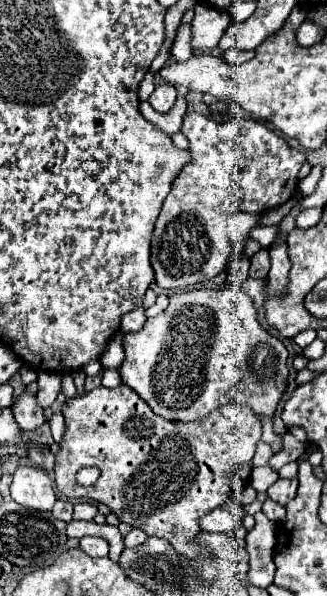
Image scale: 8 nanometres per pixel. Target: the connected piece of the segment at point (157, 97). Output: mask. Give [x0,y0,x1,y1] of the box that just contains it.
[148,83,176,113]

